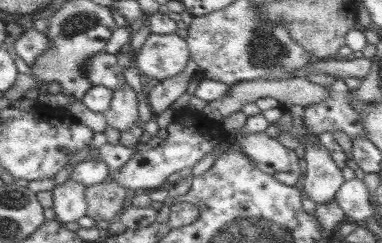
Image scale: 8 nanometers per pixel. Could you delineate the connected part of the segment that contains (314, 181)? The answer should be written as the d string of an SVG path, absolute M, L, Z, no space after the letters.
M304 127L306 174L304 179L304 191L318 205L326 205L335 201L336 191L342 187L344 176L342 171L334 163L326 147L320 143L316 133L310 133L308 127Z

